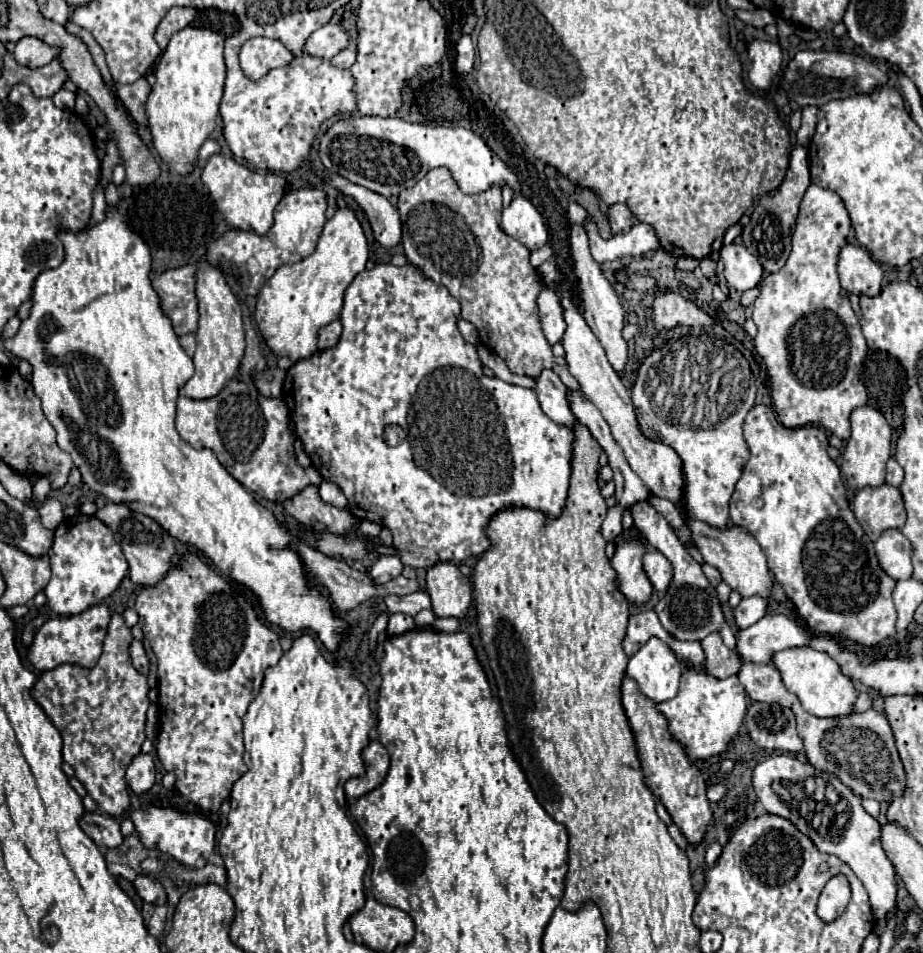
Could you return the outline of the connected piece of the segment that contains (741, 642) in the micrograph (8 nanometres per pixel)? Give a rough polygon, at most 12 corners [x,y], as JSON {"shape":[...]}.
{"shape":[[768,613],[736,633],[746,663],[768,665],[810,635],[786,615]]}

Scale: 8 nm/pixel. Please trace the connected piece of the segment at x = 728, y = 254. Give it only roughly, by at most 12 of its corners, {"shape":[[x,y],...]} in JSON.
{"shape":[[742,243],[724,245],[726,283],[740,293],[762,279],[760,261]]}

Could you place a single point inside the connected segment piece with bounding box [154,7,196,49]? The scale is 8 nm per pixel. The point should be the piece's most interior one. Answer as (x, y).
(177, 18)

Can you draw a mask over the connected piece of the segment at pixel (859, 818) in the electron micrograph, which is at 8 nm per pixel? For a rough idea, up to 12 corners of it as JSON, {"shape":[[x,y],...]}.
{"shape":[[794,755],[758,763],[768,813],[836,855],[896,911],[898,879],[880,823],[850,787]]}

